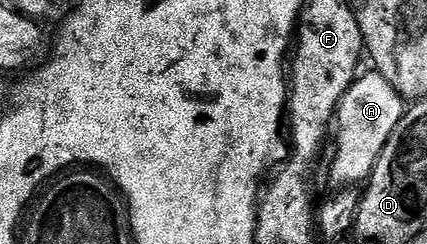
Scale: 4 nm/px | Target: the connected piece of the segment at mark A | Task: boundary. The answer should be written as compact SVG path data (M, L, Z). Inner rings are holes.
M374 70L366 72L355 79L353 86L349 86L345 98L341 98L335 111L333 121L335 153L331 156L331 180L337 184L335 186L359 186L370 177L372 170L377 166L377 158L381 158L381 150L385 150L385 142L389 142L393 130L397 130L397 122L401 122L405 111L405 101L393 85L380 72Z

